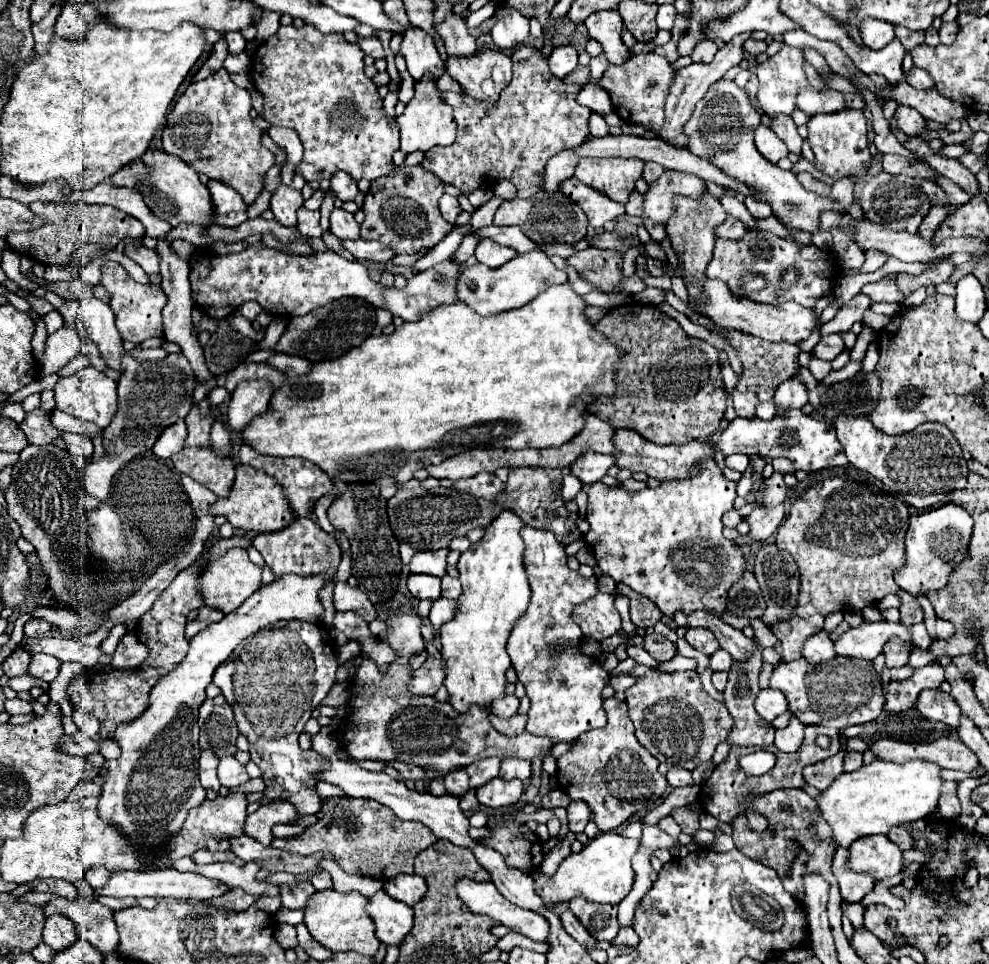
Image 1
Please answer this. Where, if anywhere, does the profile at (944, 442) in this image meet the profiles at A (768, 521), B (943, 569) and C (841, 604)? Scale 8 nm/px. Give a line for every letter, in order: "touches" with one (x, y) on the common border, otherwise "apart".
A: apart
B: touches (933, 508)
C: touches (892, 492)

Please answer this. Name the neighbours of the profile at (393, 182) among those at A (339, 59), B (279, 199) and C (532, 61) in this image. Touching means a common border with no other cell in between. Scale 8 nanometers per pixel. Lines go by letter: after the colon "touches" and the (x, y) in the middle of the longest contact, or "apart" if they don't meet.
A: touches (384, 175)
B: apart
C: touches (432, 173)

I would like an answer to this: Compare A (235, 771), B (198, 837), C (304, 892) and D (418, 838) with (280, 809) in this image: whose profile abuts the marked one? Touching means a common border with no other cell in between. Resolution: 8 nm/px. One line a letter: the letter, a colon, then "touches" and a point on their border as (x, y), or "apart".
A: apart
B: touches (244, 823)
C: apart
D: touches (313, 823)

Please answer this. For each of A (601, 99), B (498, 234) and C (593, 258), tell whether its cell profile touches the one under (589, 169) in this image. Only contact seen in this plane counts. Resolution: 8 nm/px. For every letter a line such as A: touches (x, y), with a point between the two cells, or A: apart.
A: apart
B: apart
C: apart

